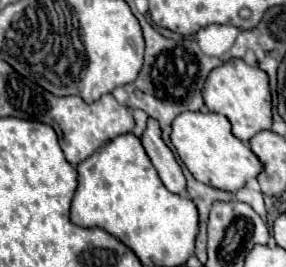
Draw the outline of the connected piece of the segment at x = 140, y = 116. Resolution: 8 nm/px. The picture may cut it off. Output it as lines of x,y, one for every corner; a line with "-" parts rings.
134,108
134,110
132,110
132,116
134,116
134,120
136,120
136,128
134,128
134,132
132,132
132,134
140,136
140,134
144,132
144,128
146,128
148,114
146,114
144,110
140,110
140,108

